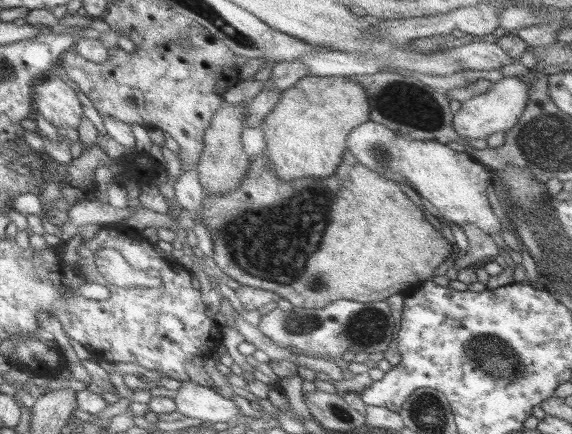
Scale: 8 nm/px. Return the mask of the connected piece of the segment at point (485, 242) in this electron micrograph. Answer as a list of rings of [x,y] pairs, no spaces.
[[[462,226],[462,230],[469,242],[467,251],[459,253],[459,257],[455,260],[454,265],[460,269],[484,264],[494,259],[497,254],[503,253],[502,247],[496,243],[493,237],[484,234],[480,228],[476,226]]]

